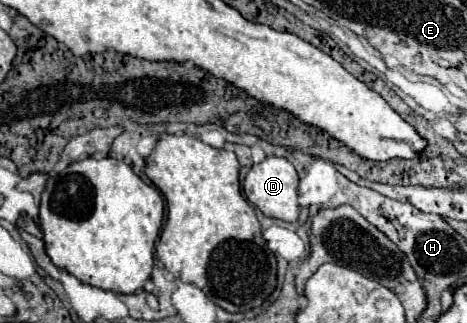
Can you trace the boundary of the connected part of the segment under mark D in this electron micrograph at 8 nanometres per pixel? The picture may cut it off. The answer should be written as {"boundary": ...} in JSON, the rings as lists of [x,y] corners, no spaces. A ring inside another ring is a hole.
{"boundary":[[[266,157],[262,163],[252,165],[250,173],[244,179],[244,193],[246,199],[258,207],[266,217],[282,219],[288,223],[298,221],[300,207],[298,207],[298,173],[290,161],[284,157]]]}

